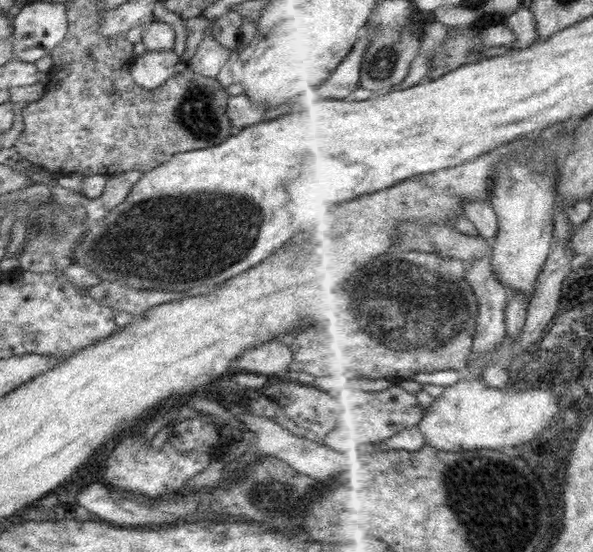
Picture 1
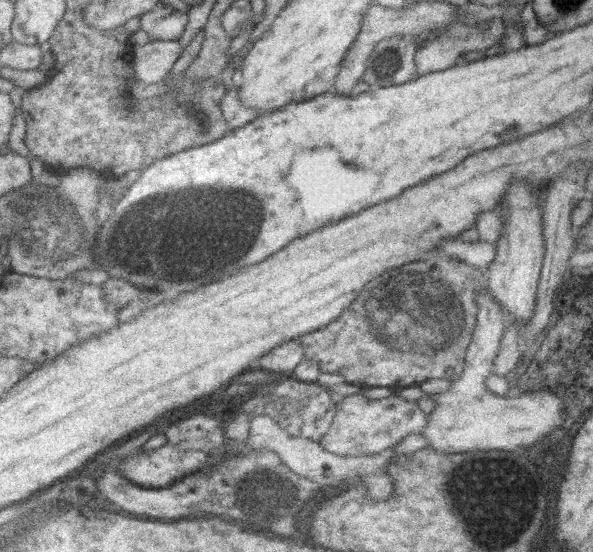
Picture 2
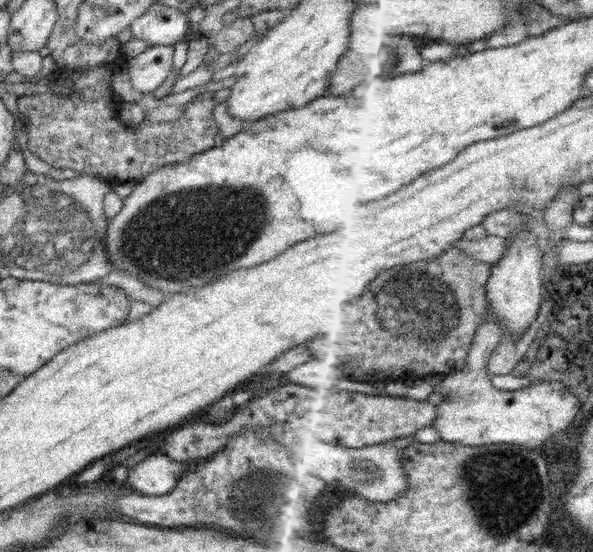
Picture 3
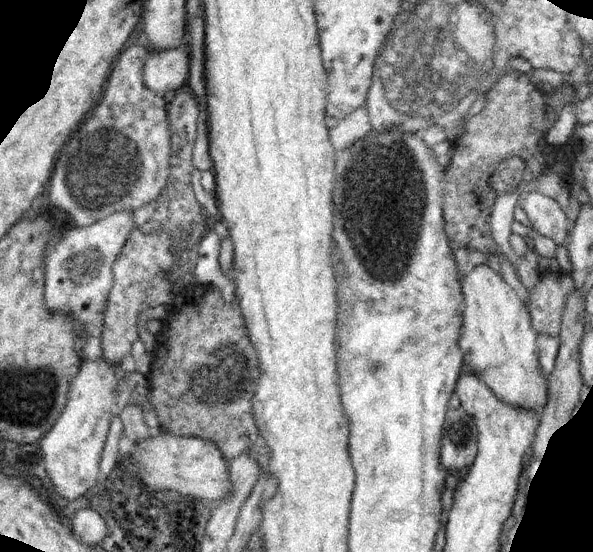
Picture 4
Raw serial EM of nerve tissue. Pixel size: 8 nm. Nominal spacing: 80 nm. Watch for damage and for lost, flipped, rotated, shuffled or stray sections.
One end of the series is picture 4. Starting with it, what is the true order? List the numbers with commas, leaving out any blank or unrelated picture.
4, 3, 2, 1

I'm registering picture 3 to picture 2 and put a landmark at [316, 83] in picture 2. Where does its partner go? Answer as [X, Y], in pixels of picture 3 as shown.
[315, 88]

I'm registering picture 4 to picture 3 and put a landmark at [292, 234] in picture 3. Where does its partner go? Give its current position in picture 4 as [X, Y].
[342, 290]

